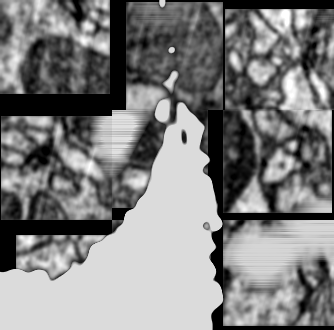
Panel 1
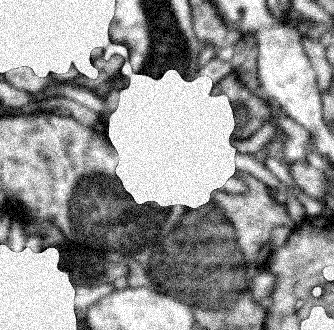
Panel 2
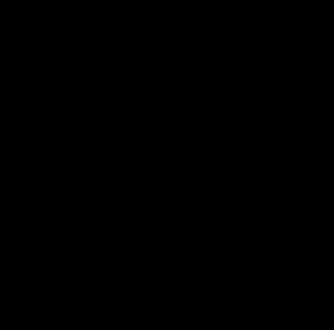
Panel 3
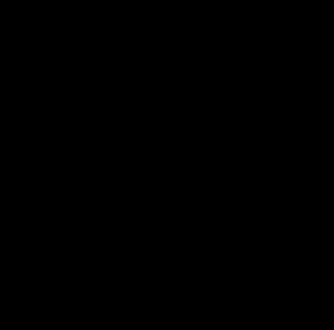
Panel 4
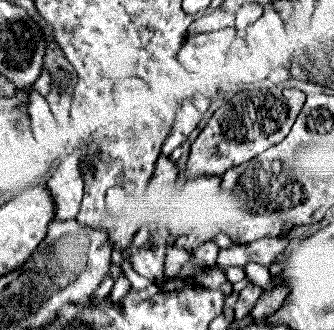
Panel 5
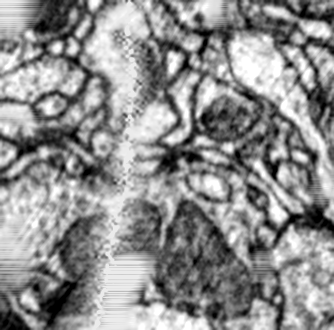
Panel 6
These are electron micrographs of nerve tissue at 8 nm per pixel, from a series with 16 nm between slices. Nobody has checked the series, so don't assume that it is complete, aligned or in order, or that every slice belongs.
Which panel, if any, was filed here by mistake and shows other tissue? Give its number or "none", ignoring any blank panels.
5

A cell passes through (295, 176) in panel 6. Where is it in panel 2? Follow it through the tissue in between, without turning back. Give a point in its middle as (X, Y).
(309, 179)

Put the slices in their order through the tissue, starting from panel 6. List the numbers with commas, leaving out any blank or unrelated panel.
6, 2, 1

